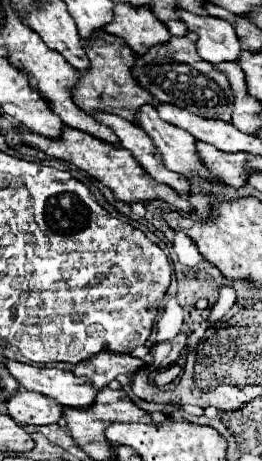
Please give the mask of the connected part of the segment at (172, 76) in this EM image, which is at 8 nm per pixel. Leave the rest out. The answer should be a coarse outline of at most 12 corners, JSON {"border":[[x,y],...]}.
{"border":[[194,32],[154,46],[134,78],[160,104],[230,122],[226,74]]}

